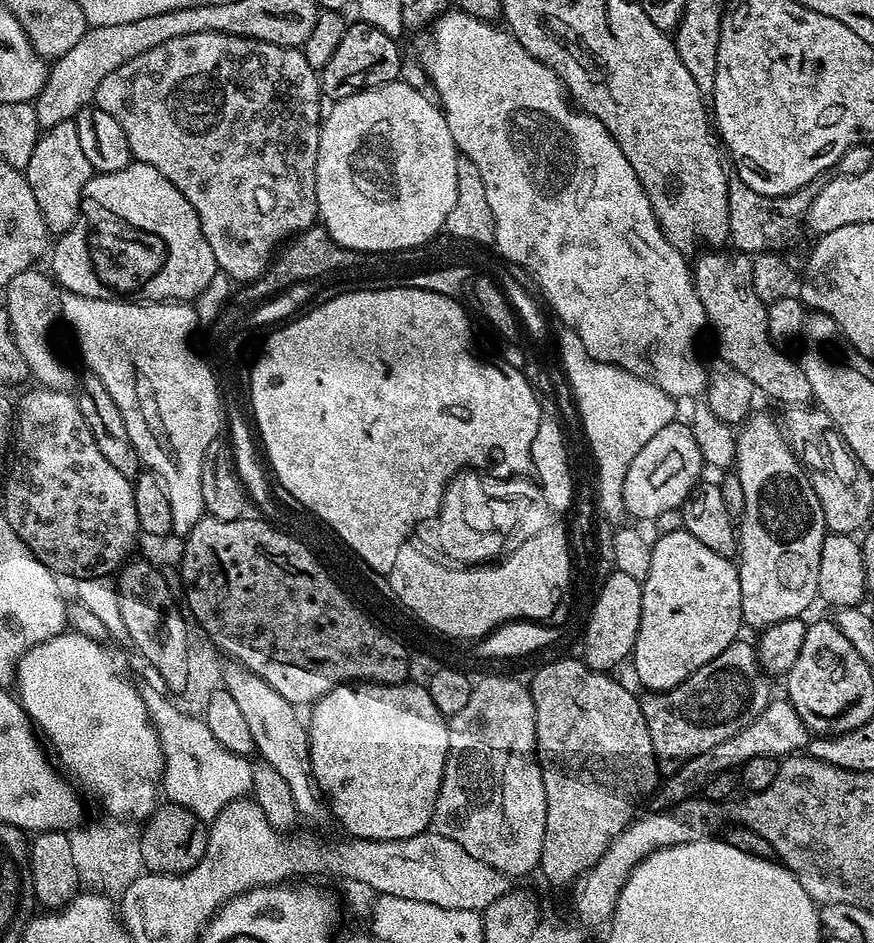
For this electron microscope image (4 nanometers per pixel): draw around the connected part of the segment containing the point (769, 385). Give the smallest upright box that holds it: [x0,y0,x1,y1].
[694,250,812,406]

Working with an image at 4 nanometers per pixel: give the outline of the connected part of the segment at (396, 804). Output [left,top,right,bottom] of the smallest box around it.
[308,682,448,840]

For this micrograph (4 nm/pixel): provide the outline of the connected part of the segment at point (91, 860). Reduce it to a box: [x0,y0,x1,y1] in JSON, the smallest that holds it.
[69,820,143,888]

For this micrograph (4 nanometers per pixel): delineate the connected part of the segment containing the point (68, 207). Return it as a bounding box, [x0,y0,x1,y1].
[22,121,94,233]

